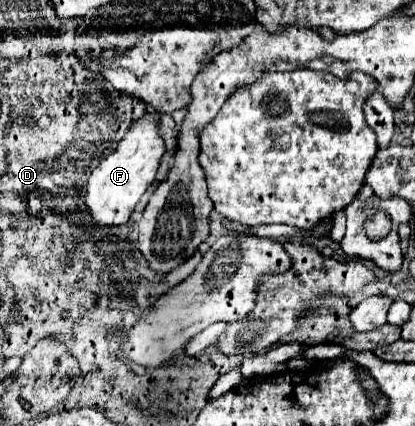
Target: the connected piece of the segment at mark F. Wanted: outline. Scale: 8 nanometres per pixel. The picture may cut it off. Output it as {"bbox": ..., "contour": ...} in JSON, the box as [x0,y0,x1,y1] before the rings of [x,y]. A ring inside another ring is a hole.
{"bbox":[86,110,164,226],"contour":[[[148,110],[138,122],[132,122],[126,136],[118,142],[118,148],[104,158],[90,174],[86,186],[86,210],[92,218],[94,226],[122,226],[130,220],[138,200],[146,192],[146,188],[154,182],[158,162],[164,154],[164,140],[158,136],[160,114]]]}

